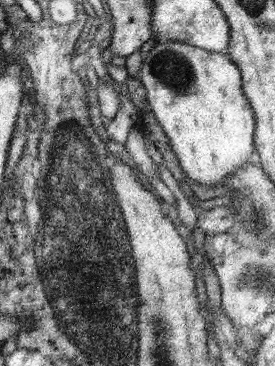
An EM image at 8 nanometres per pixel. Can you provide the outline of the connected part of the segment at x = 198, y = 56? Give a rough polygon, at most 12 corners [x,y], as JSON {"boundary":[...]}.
{"boundary":[[169,40],[138,78],[180,168],[220,186],[254,112],[228,54]]}

